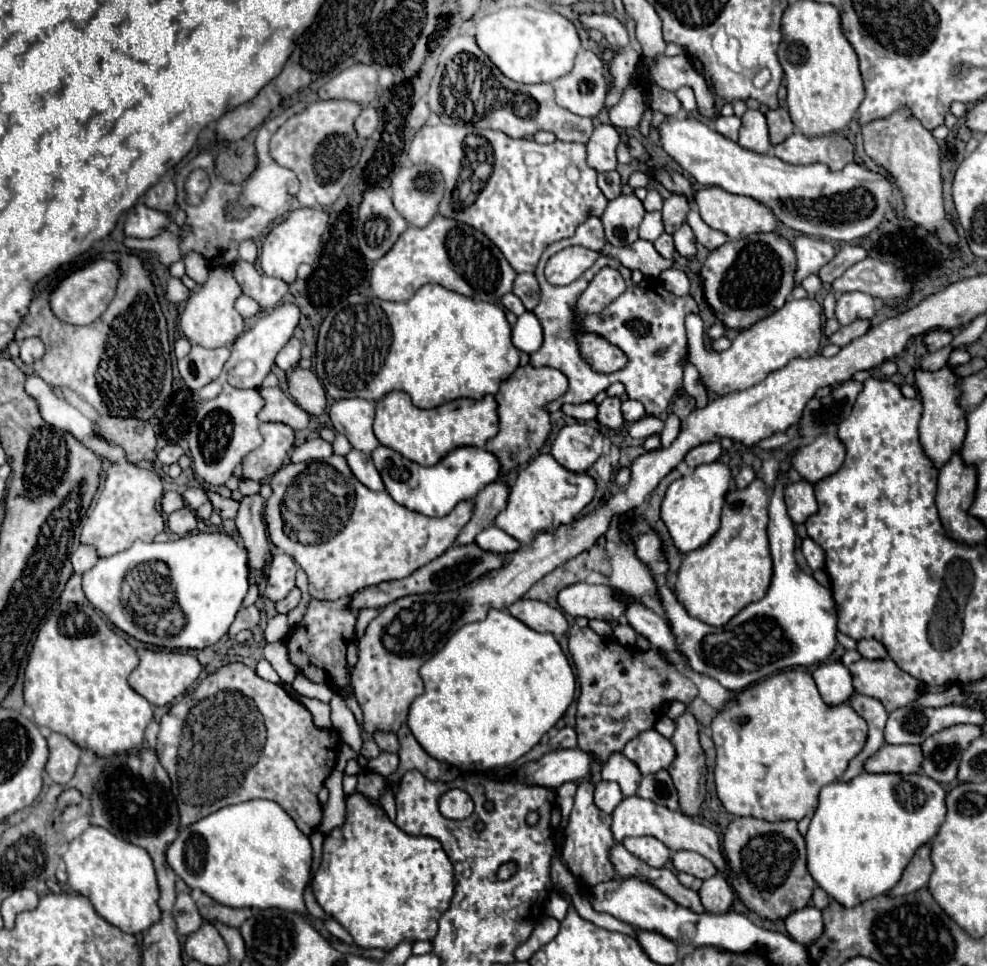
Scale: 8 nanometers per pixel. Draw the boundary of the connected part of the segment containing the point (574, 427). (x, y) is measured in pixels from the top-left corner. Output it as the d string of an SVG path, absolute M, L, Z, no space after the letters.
M571 424L559 430L551 454L569 472L583 474L601 456L603 434L589 424Z

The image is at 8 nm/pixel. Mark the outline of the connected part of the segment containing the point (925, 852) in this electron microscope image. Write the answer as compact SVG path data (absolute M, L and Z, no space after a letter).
M923 844L915 852L915 856L907 864L907 868L903 870L903 876L901 876L899 884L889 894L909 894L909 892L915 892L915 890L927 886L929 876L933 872L933 862L931 862L929 854L931 854L929 844Z

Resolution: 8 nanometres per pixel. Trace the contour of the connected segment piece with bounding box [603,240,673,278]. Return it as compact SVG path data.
M637 240L625 248L615 248L607 244L603 252L615 256L629 270L639 270L643 276L653 276L653 278L657 278L663 270L669 270L673 266L673 260L663 258L649 240Z

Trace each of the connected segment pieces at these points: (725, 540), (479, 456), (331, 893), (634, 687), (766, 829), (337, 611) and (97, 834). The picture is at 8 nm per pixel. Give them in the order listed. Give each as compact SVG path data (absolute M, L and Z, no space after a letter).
M755 478L745 490L729 490L719 530L705 546L689 552L679 568L675 592L687 608L689 616L709 626L723 626L747 604L765 596L773 574L767 542L767 506L769 500L765 484L759 478Z
M383 444L371 452L371 458L391 498L397 504L425 516L449 514L457 502L475 498L477 492L485 488L489 482L495 482L501 472L497 456L487 452L485 448L475 448L475 446L459 446L451 450L447 456L443 456L435 466L421 466L411 460L405 460L399 452Z
M359 792L347 796L347 820L325 836L321 866L311 880L319 906L333 916L361 948L391 950L401 942L433 940L437 920L447 910L453 894L453 864L435 838L411 836L399 830L381 806L373 806Z
M581 628L569 636L569 652L581 688L575 726L579 748L587 750L599 764L613 752L623 750L631 738L653 728L673 700L691 704L697 696L693 680L681 672L677 664L667 662L657 648L647 652L625 648L611 636L599 636L591 628Z
M735 818L723 836L723 848L727 852L729 870L733 872L733 888L745 902L745 906L757 914L767 916L769 920L781 920L793 910L799 910L809 904L815 882L807 870L807 858L805 858L805 842L803 836L797 830L795 820L783 820L783 822L767 822L759 818Z
M339 598L335 602L311 600L303 616L303 622L285 640L285 646L291 654L291 662L295 662L299 670L307 674L307 678L323 682L333 690L351 688L349 672L357 662L357 640L353 632L355 612L347 608L347 602L349 598Z
M89 826L81 836L71 840L63 860L67 864L69 886L75 892L87 896L97 914L109 924L135 936L147 932L161 920L161 908L157 904L159 888L153 862L143 848L123 842L105 828Z

